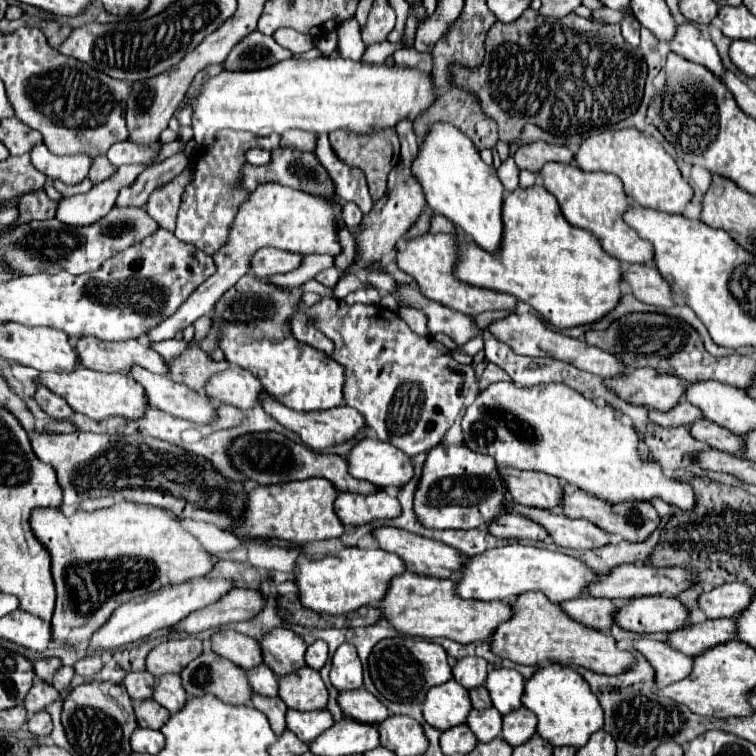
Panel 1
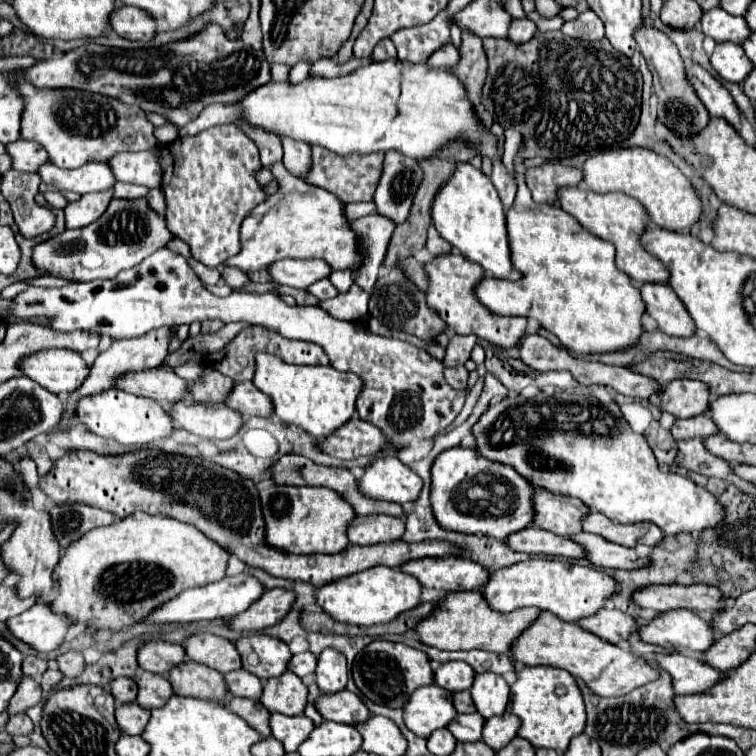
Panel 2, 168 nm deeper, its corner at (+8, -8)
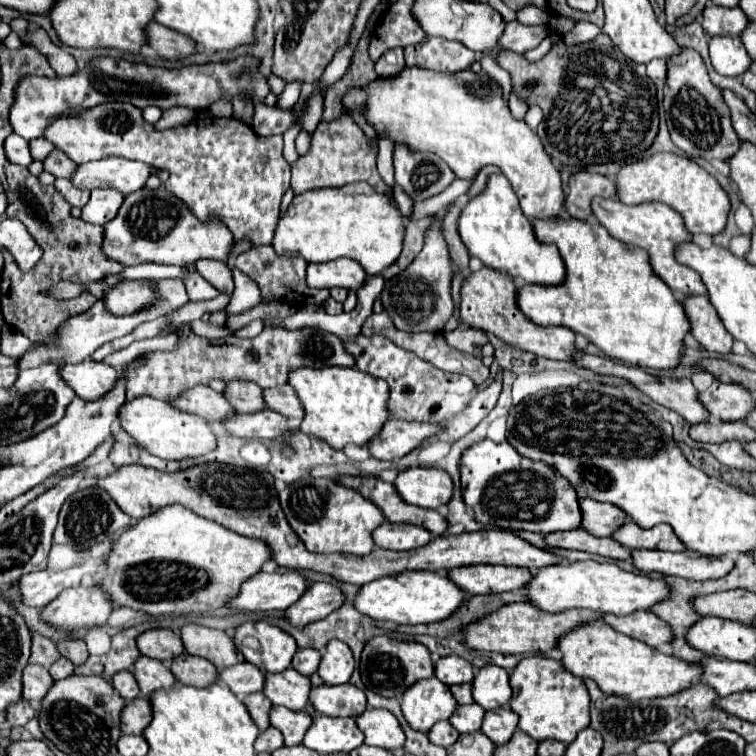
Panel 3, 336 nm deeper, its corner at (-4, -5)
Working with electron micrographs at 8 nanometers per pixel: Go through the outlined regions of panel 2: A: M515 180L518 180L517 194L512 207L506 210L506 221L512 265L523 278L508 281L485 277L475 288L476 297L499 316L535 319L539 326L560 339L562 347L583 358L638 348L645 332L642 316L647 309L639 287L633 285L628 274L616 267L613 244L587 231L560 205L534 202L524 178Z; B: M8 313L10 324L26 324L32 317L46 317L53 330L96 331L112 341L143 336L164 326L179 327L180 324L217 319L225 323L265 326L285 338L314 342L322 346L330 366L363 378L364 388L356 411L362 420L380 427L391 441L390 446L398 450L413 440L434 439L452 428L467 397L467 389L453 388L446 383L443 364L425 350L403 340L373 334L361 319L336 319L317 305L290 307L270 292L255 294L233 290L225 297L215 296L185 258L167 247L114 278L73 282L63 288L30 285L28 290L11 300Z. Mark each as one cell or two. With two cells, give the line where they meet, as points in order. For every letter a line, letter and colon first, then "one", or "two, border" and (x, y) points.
A: one
B: one

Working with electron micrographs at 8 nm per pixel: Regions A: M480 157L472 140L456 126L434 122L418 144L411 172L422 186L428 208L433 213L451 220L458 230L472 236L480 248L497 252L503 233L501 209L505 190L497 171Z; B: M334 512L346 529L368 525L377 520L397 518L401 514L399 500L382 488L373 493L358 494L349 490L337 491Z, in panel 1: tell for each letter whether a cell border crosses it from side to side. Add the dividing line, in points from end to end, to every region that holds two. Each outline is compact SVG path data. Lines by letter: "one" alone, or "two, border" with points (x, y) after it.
A: one
B: one

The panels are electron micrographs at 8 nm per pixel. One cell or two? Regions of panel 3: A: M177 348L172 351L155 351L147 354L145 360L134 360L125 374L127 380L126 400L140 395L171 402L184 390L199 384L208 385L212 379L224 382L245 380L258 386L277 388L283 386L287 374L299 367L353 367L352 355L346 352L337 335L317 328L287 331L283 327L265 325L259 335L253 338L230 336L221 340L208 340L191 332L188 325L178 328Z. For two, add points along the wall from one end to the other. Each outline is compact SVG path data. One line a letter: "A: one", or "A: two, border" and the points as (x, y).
A: one

